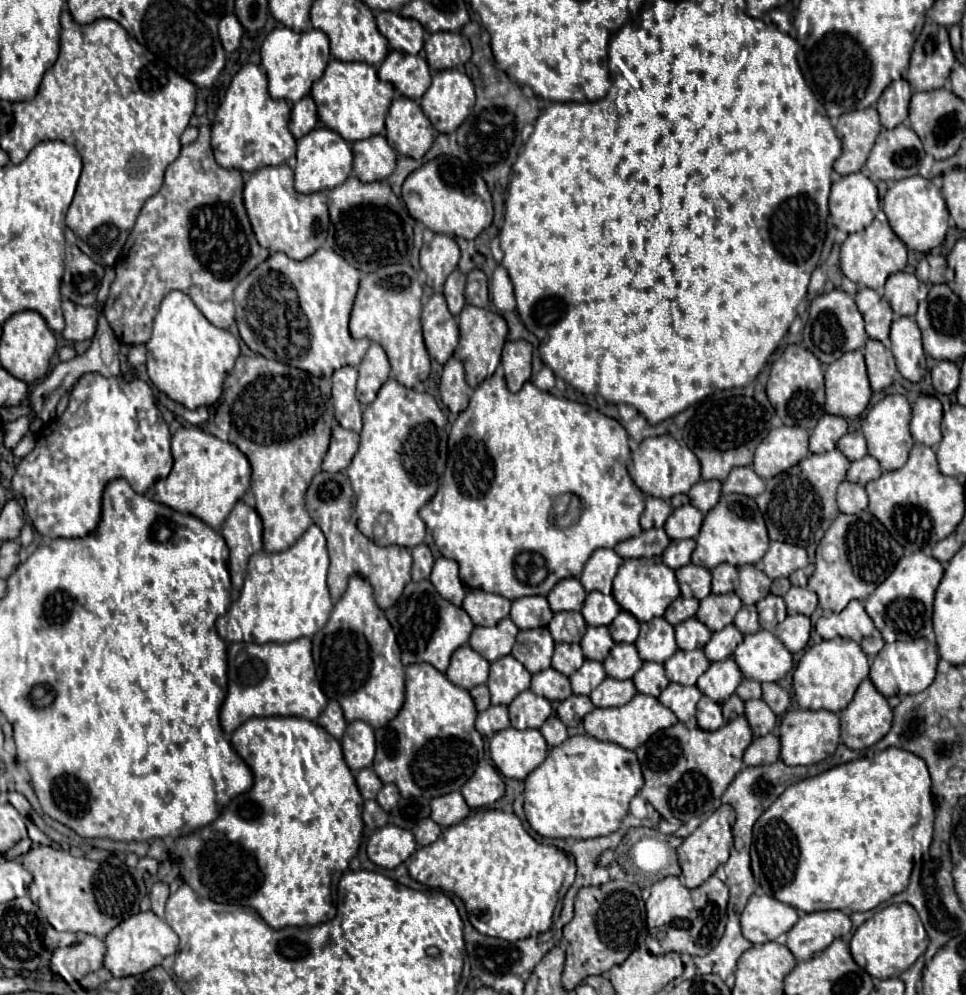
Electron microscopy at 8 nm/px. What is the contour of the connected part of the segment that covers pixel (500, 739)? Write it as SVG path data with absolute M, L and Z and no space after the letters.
M508 727L490 739L490 757L496 769L508 779L526 779L526 775L546 759L546 753L548 753L548 745L538 729L518 731L514 727Z

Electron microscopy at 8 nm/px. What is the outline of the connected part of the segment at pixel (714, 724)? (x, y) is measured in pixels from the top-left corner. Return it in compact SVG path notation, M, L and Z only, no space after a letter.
M706 695L698 701L698 727L704 729L704 731L716 731L724 725L724 719L722 719L722 709L718 703L710 701Z

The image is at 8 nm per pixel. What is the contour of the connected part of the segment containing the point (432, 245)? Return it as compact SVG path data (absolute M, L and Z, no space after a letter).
M434 235L434 239L428 245L422 245L420 249L420 267L428 275L426 285L430 285L436 293L440 293L448 273L456 269L458 259L460 249L456 241L448 235Z

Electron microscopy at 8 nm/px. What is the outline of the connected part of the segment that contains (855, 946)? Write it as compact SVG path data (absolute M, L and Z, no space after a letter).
M908 903L888 905L888 907L880 909L874 917L864 921L856 929L856 933L850 941L850 953L852 953L854 961L862 969L866 969L866 971L870 969L868 973L876 979L888 979L888 977L900 975L920 955L924 955L926 947L928 947L928 935L922 927L922 921L920 921L916 909L912 909L912 905L908 905Z

